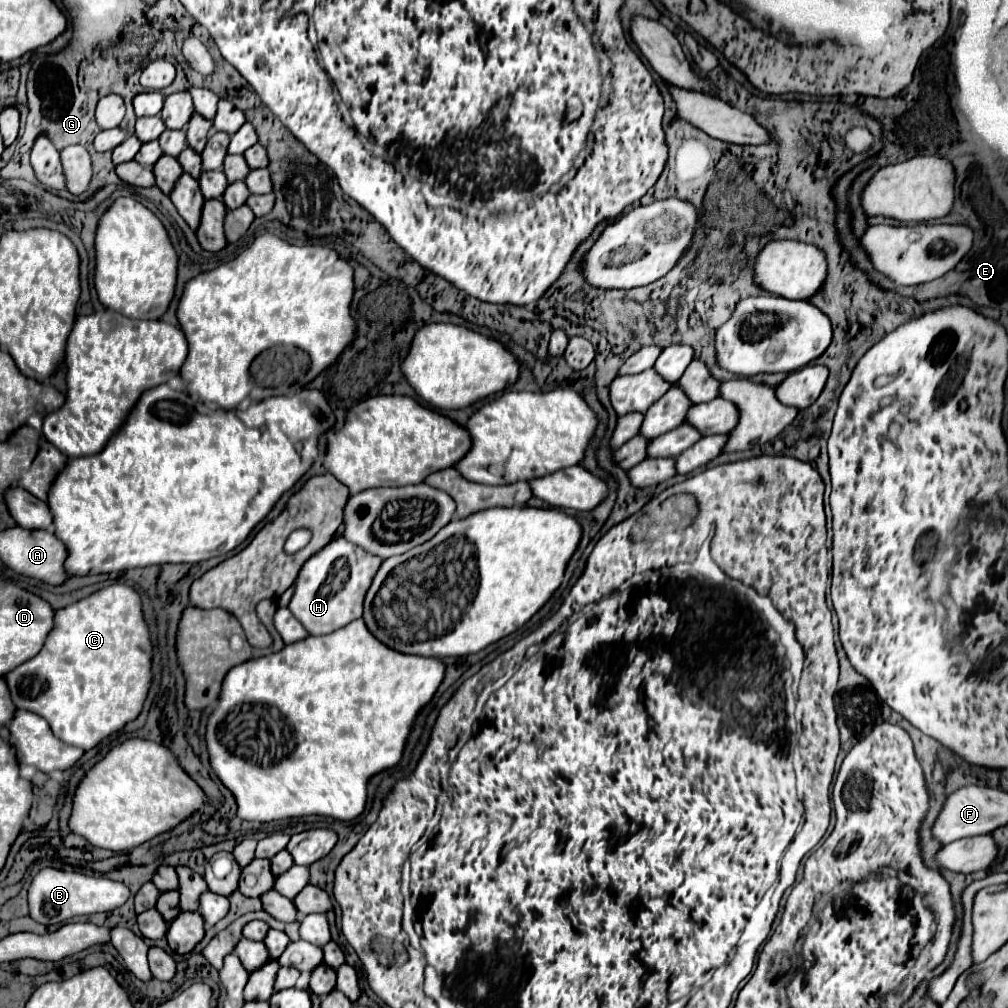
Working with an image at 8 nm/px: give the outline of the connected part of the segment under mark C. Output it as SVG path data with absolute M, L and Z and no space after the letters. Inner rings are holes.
M116 583L56 611L56 627L48 635L44 649L34 659L10 671L6 681L10 685L14 705L44 717L56 737L68 745L92 749L100 741L118 735L126 723L134 721L142 713L152 687L152 639L138 591Z

